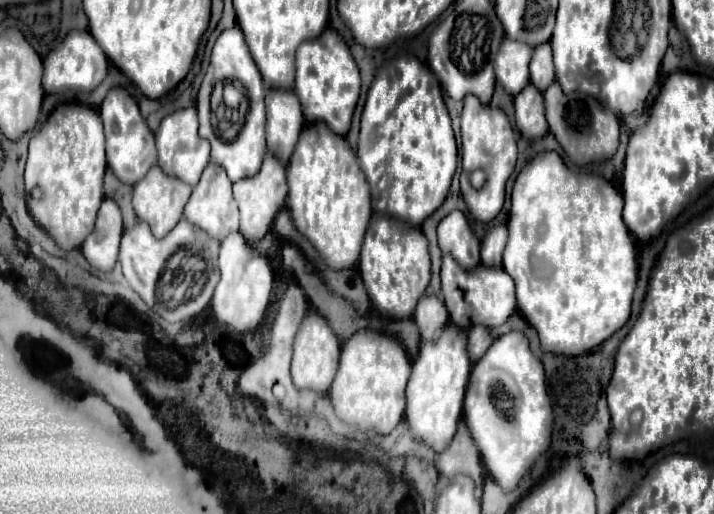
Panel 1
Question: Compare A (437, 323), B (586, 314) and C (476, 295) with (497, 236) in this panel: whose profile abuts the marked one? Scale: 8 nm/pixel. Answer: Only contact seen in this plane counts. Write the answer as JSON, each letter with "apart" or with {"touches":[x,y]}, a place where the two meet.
{"A":"apart","B":{"touches":[505,245]},"C":{"touches":[489,267]}}

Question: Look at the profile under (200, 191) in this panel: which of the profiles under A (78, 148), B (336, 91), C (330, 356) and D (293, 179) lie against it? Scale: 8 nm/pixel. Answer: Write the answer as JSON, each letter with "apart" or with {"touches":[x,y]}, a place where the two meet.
{"A":"apart","B":"apart","C":"apart","D":"apart"}

